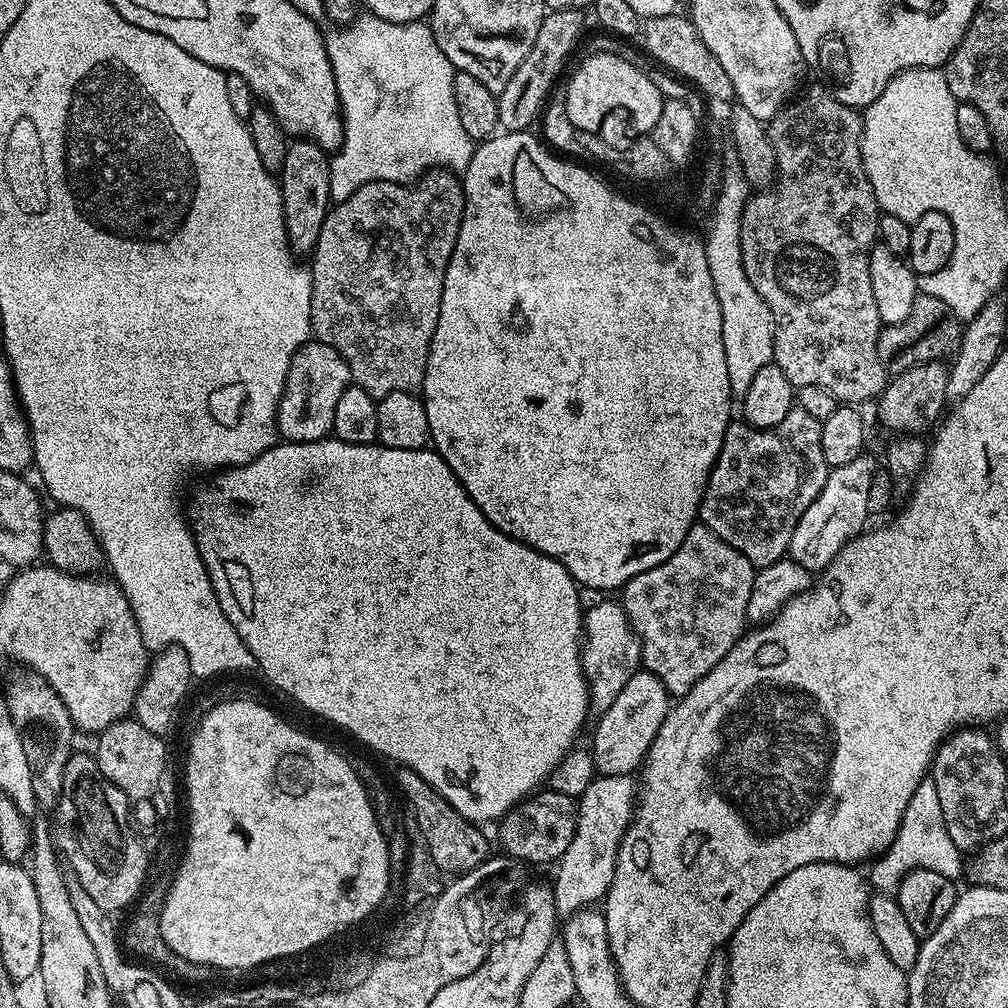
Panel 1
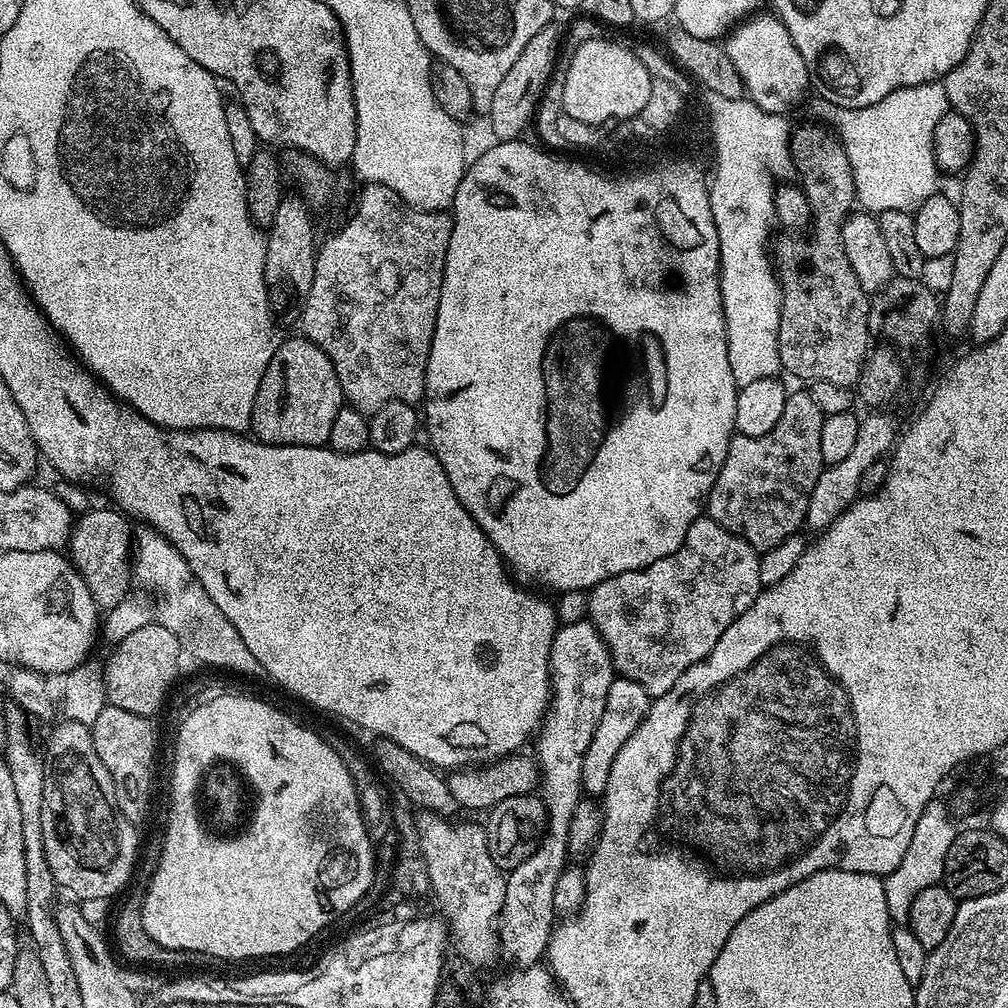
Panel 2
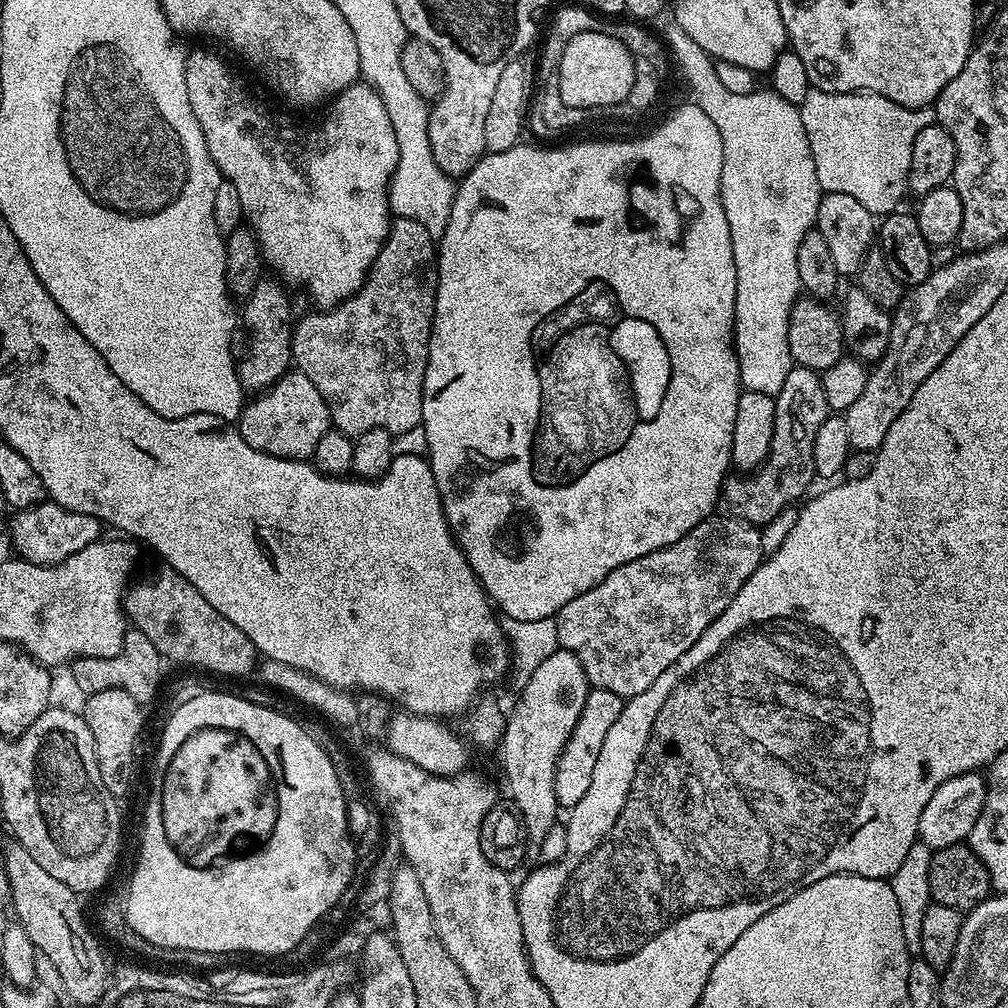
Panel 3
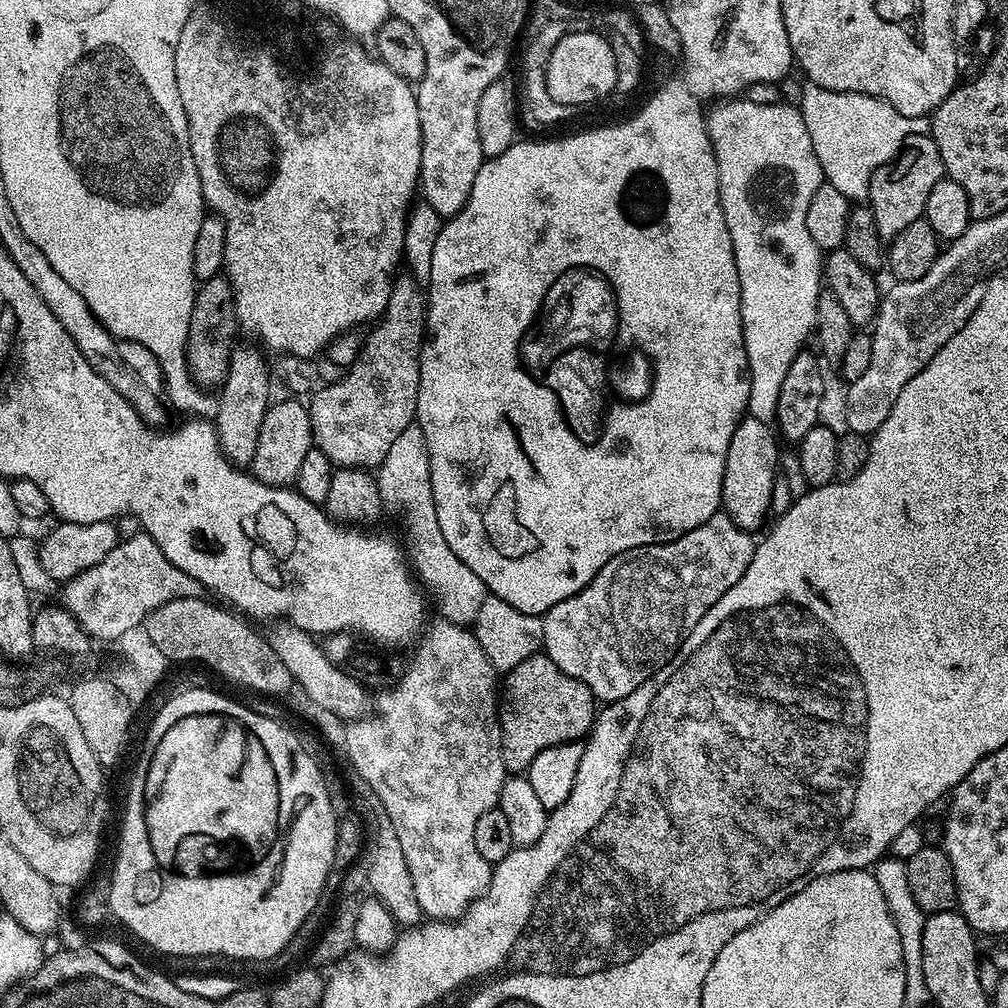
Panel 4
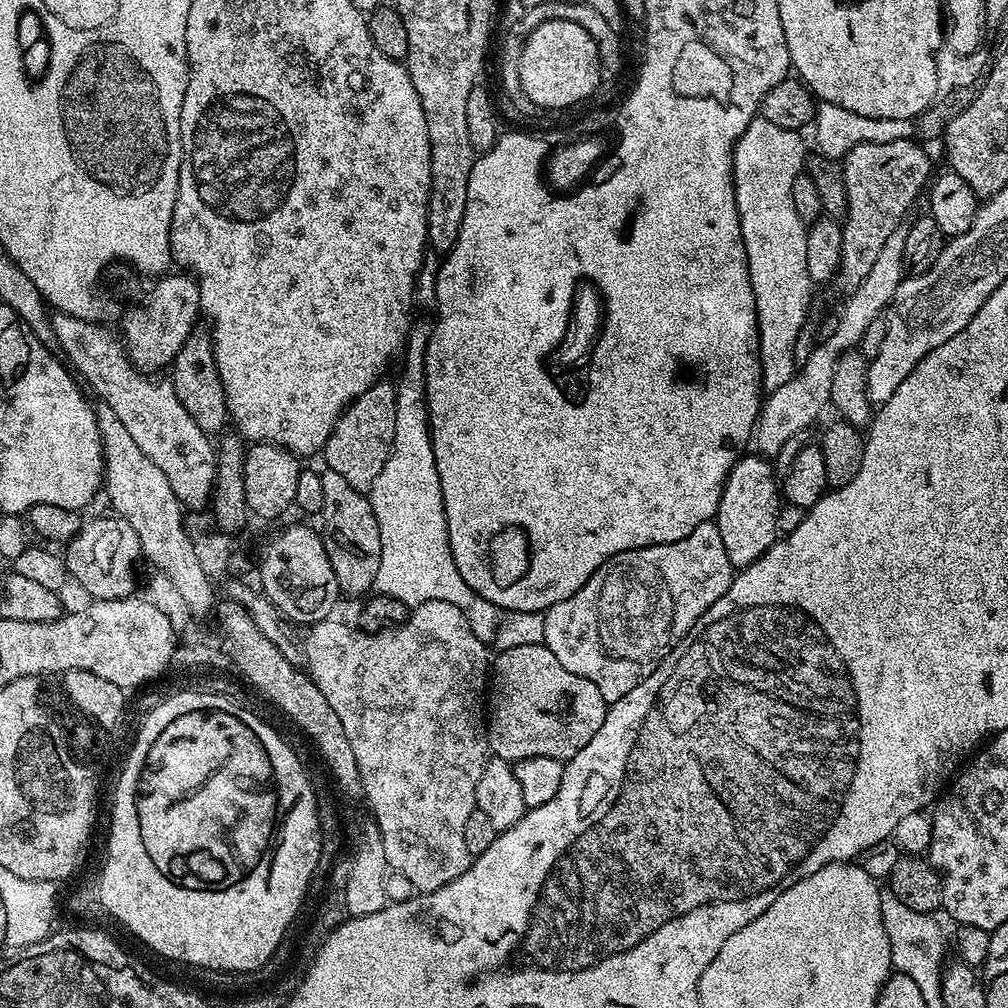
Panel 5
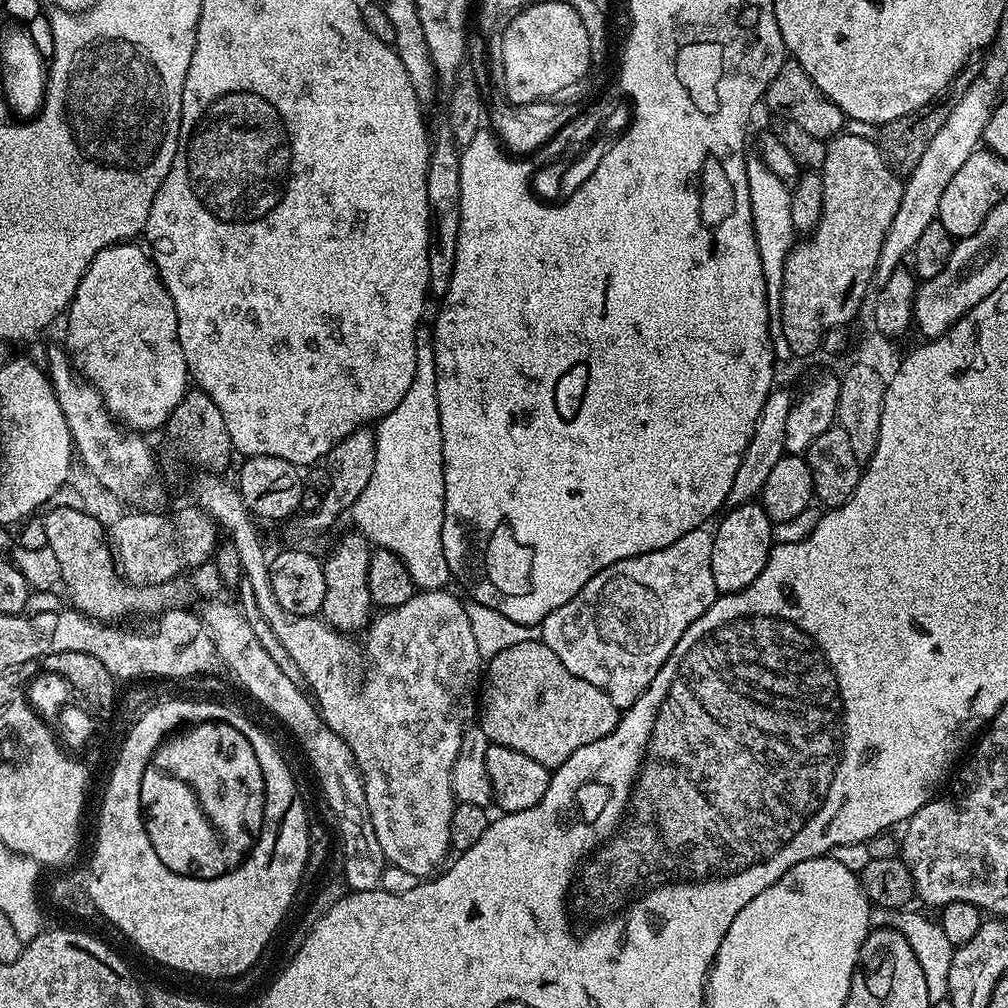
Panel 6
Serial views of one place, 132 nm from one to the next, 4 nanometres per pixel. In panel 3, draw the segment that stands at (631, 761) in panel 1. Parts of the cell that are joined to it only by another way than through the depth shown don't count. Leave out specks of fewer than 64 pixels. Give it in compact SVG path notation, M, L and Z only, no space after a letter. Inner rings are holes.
M592 688L589 691L586 706L582 706L582 714L556 763L554 794L556 803L561 809L571 810L574 806L578 806L578 802L582 802L586 789L590 786L590 778L594 776L594 762L598 762L598 750L602 750L602 742L606 740L606 730L614 726L624 706L625 701L622 697L610 690Z

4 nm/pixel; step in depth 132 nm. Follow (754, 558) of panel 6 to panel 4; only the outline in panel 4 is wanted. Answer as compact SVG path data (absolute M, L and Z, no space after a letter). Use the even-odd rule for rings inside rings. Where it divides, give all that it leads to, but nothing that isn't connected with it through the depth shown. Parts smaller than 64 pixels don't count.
M749 414L745 415L734 430L734 438L730 438L722 482L722 508L739 528L763 529L764 519L770 516L771 491L774 490L782 457L782 449L776 445L776 440L778 441L777 433L769 421Z

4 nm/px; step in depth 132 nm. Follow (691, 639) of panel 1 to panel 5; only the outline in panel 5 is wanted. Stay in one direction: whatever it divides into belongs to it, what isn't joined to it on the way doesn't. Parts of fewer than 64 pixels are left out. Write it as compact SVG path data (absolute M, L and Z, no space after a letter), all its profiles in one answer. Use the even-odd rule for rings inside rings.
M714 522L698 526L690 534L686 534L686 538L682 538L678 542L655 544L654 546L646 546L645 548L626 550L622 554L611 556L611 558L588 579L586 586L582 586L582 590L578 590L570 598L566 598L562 602L550 606L547 612L543 613L543 644L554 652L555 657L558 658L562 666L570 671L571 674L581 675L583 678L588 678L591 682L594 682L599 690L601 690L602 697L606 701L621 700L622 698L626 698L626 694L630 694L630 690L634 690L634 686L638 686L646 678L650 678L650 674L654 674L656 667L668 657L672 647L692 629L694 622L698 618L702 618L702 614L706 614L706 610L710 610L710 606L714 606L714 602L718 602L718 598L722 598L722 594L726 594L726 590L730 590L733 575L734 569L730 558L726 554L726 546L722 546L722 534Z

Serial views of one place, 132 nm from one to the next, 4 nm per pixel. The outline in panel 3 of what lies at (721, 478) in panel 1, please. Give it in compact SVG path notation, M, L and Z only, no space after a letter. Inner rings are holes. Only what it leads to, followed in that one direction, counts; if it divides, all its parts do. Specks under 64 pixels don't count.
M793 366L786 374L786 382L782 382L782 390L774 398L774 438L768 456L751 474L732 474L725 479L722 504L735 519L757 526L768 524L782 510L793 507L814 481L814 434L818 434L818 426L830 415L820 377L821 373L799 366Z

